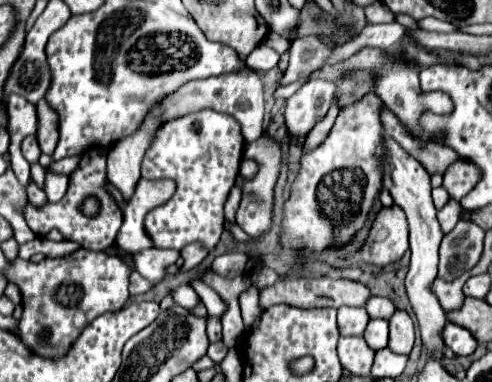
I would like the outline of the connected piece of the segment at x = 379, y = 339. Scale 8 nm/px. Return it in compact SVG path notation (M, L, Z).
M372 319L368 323L368 329L364 331L364 339L374 351L388 347L388 321Z

